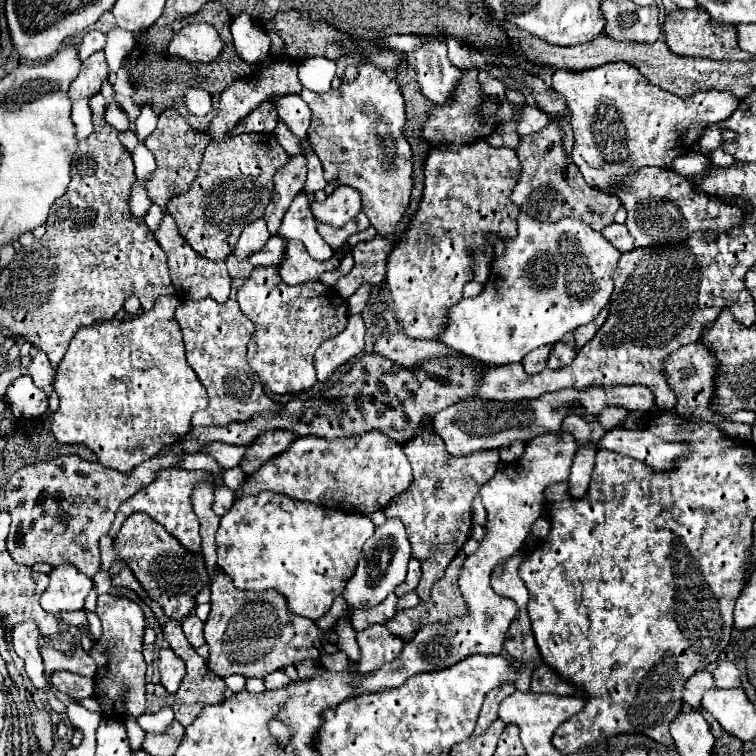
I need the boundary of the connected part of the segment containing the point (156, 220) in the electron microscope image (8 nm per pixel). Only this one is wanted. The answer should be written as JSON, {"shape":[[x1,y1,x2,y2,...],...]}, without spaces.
{"shape":[[153,203,146,215,145,223,152,234,158,230,158,224,160,224,160,222,162,222,162,218,164,218,165,211,161,209,162,208,156,203]]}

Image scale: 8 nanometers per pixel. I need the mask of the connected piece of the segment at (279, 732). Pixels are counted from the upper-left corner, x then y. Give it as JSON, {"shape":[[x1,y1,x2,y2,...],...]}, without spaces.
{"shape":[[274,718,272,722,270,722,270,734,274,736,274,738,278,738,280,742,282,742,282,746,288,742,288,738,292,736,290,734,290,728,284,724,284,722,280,722,278,718]]}

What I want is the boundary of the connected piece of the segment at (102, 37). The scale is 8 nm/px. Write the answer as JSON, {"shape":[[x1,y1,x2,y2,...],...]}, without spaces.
{"shape":[[88,30,82,40,80,40,80,46,78,46,78,60,84,62,90,54,102,50,106,44,106,34,102,34,100,30]]}

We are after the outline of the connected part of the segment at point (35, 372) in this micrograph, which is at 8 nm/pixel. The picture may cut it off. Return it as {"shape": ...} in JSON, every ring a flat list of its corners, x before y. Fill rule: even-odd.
{"shape":[[32,350,32,362,28,366,28,374,32,376,38,388,44,388,52,382,54,370,50,368,50,360,46,360,46,354,42,350]]}

